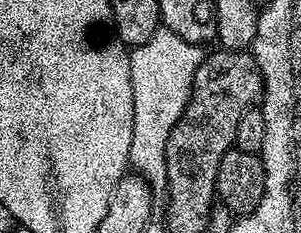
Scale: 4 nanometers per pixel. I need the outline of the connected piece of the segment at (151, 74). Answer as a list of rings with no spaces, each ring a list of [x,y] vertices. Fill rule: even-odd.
[[[164,29],[156,31],[151,41],[143,41],[143,45],[129,51],[131,93],[135,97],[135,129],[131,129],[129,167],[150,185],[163,185],[167,181],[167,141],[171,129],[185,111],[195,73],[205,56],[202,44],[183,41],[179,33]]]

